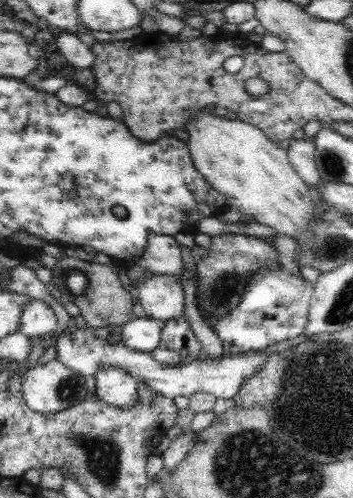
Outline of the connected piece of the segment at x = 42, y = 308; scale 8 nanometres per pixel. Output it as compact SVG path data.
M32 299L22 311L20 331L28 338L54 334L57 328L57 315L48 304Z

